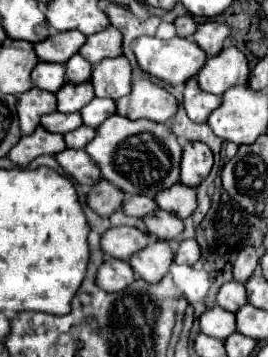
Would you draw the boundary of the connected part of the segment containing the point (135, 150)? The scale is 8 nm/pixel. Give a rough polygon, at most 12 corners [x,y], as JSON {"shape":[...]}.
{"shape":[[114,114],[86,152],[126,196],[180,180],[182,146],[146,118]]}

